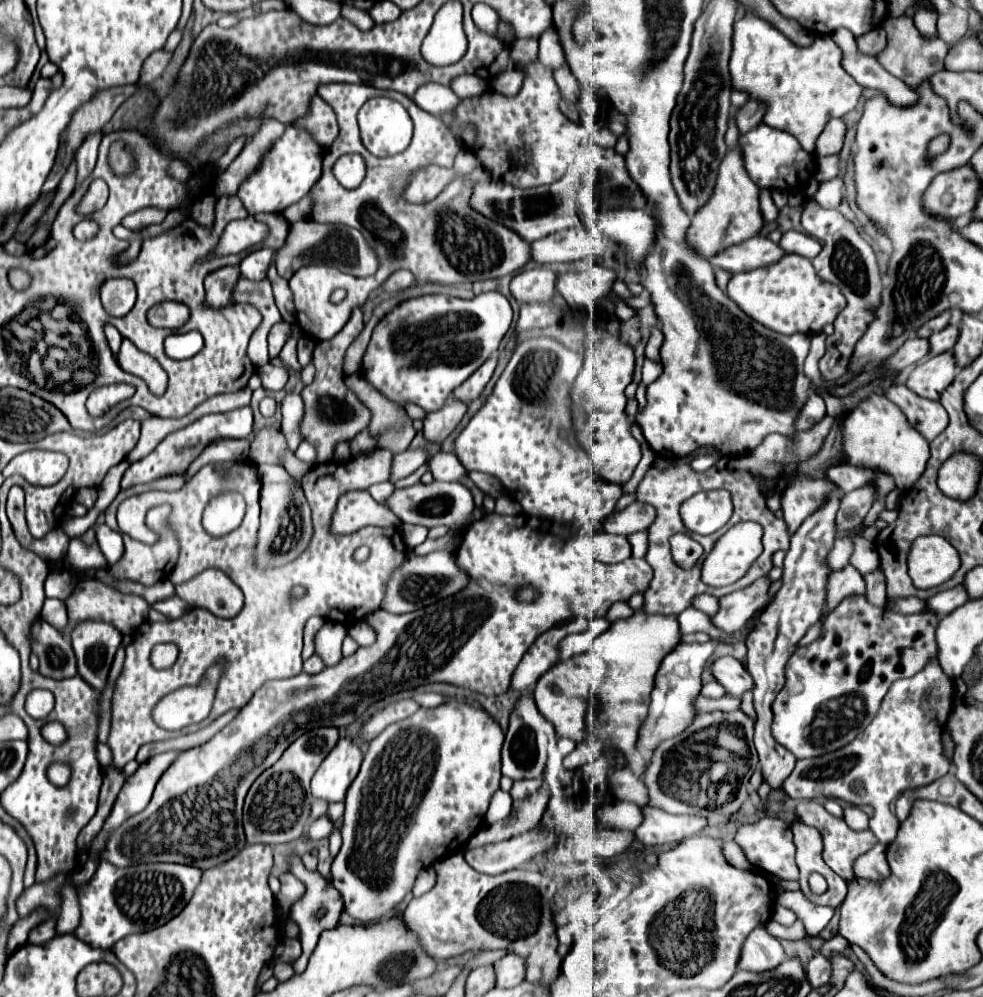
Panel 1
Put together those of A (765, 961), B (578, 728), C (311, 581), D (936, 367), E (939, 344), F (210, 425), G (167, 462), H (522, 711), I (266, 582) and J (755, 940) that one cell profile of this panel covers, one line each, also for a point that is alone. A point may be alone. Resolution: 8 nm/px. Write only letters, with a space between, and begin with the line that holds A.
A J
B
C I
D
E
F G
H

